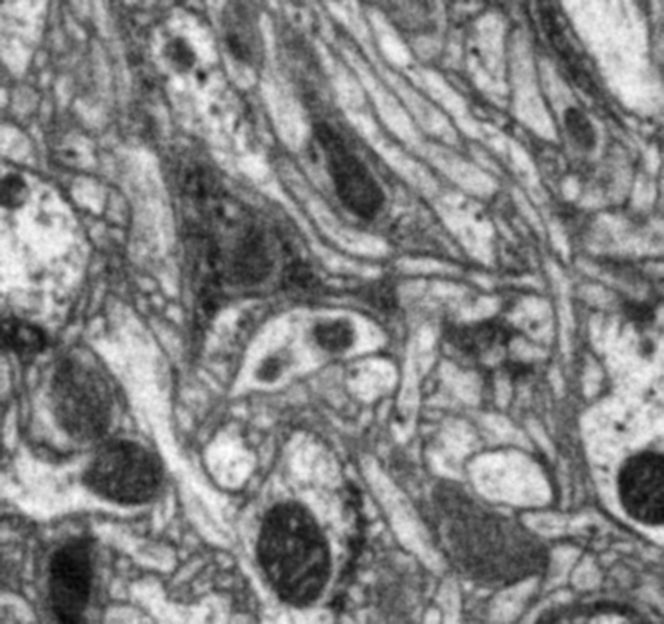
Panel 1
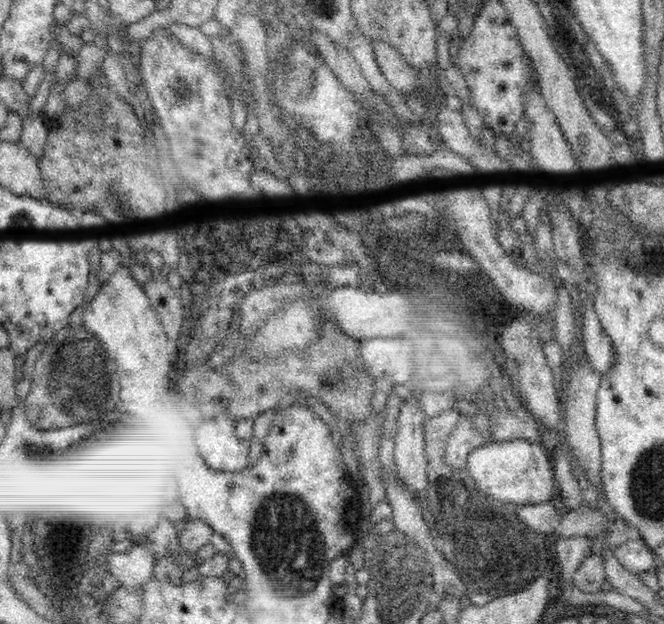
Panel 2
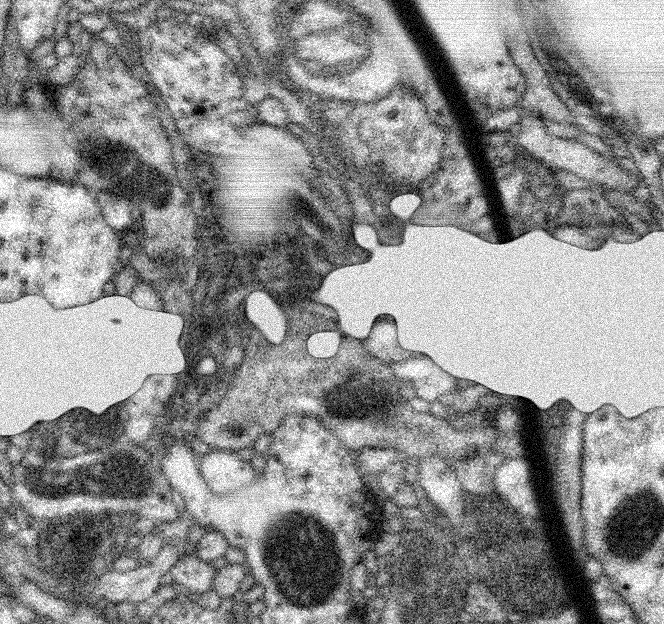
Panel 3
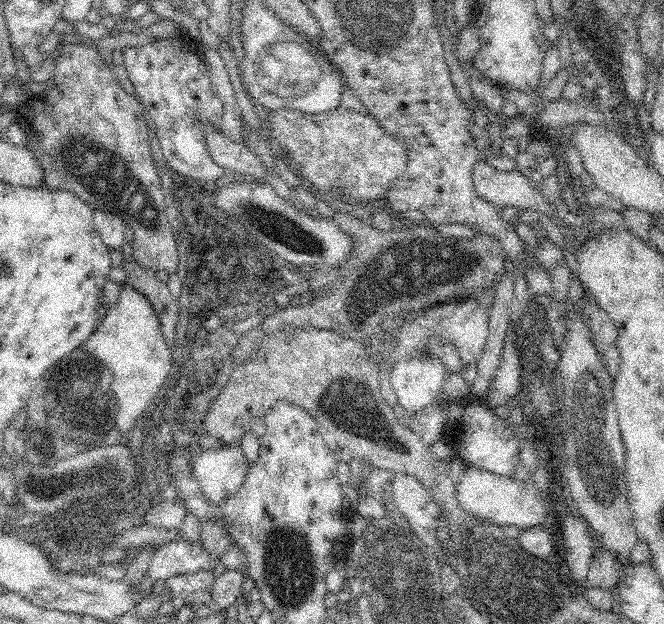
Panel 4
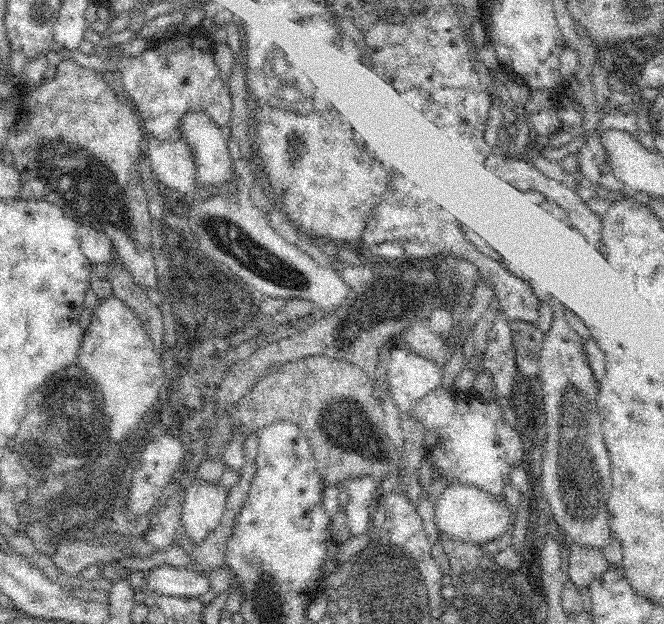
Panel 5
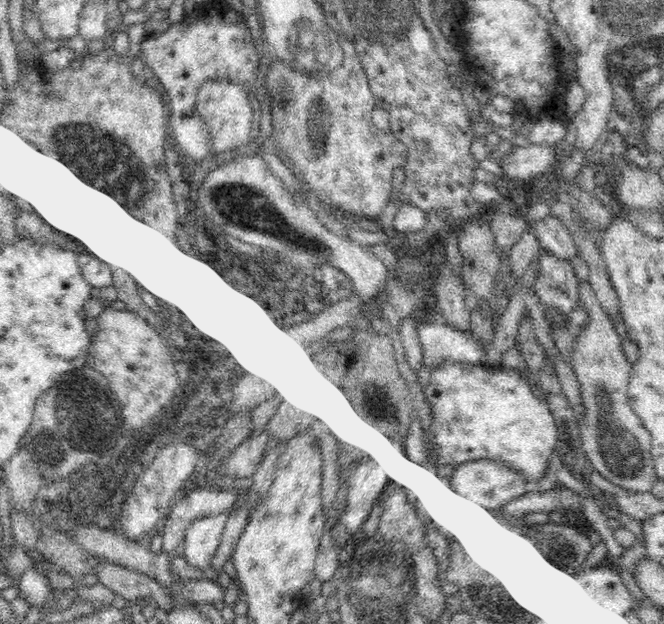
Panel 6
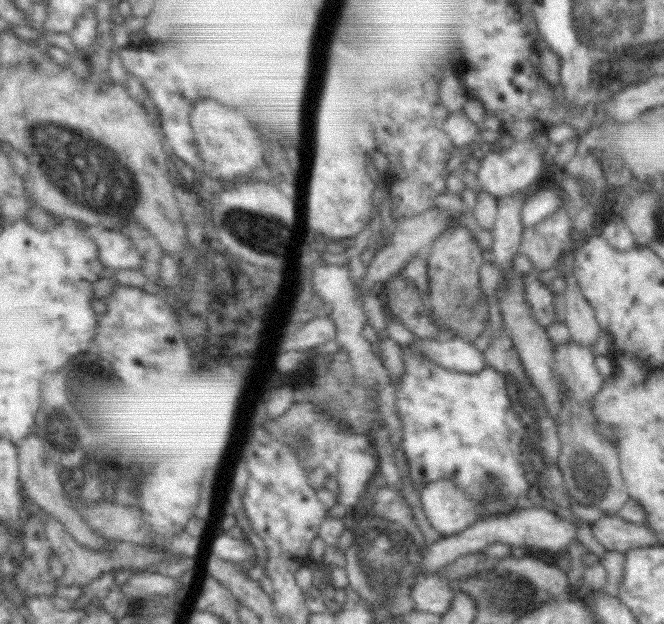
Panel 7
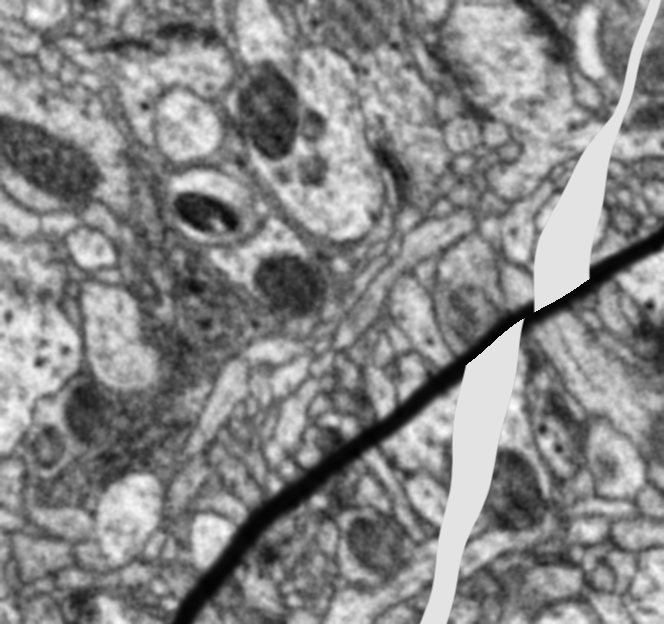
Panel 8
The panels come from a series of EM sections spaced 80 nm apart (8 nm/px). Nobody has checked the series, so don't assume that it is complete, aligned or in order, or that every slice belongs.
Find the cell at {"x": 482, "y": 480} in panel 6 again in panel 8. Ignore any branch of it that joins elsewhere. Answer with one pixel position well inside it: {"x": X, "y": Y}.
{"x": 432, "y": 502}

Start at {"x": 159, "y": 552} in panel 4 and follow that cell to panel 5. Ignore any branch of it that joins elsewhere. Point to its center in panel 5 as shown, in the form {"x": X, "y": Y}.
{"x": 165, "y": 581}

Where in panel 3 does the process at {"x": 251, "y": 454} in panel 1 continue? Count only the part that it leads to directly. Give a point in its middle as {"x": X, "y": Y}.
{"x": 226, "y": 474}

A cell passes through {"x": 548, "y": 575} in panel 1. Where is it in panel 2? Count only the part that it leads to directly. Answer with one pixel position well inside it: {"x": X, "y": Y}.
{"x": 572, "y": 550}

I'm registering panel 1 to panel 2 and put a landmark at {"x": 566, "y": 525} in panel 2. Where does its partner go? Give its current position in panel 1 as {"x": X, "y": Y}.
{"x": 564, "y": 528}

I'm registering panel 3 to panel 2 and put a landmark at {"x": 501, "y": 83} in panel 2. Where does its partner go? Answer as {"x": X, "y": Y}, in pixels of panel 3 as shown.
{"x": 482, "y": 81}

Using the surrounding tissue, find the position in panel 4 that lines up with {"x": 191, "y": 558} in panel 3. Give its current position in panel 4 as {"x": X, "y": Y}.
{"x": 185, "y": 563}

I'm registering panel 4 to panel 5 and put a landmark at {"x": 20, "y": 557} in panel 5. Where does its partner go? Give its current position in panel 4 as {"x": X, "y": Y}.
{"x": 30, "y": 554}

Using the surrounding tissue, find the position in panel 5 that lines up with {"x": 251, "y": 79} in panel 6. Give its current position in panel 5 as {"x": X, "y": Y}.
{"x": 226, "y": 111}

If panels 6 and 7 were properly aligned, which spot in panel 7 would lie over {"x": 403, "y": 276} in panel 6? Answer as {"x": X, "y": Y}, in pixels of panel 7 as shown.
{"x": 374, "y": 291}

